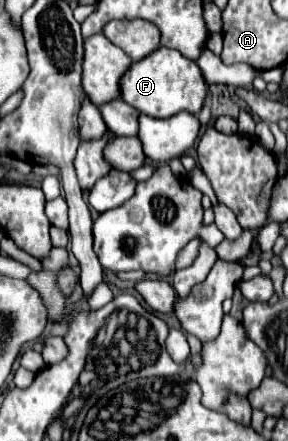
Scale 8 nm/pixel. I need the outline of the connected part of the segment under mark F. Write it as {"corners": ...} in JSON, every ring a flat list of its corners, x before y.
{"corners":[[159,48,147,58,135,62,121,80,121,98,151,118,171,118,181,110,199,114,207,96,209,86,197,62,185,58,173,48]]}

